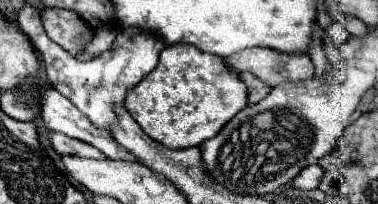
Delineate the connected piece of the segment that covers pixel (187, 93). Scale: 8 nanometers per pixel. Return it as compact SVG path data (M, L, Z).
M173 44L173 48L165 48L157 68L125 96L125 108L143 132L167 148L201 146L245 106L247 88L241 84L239 74L229 72L221 58L197 52L191 44Z

